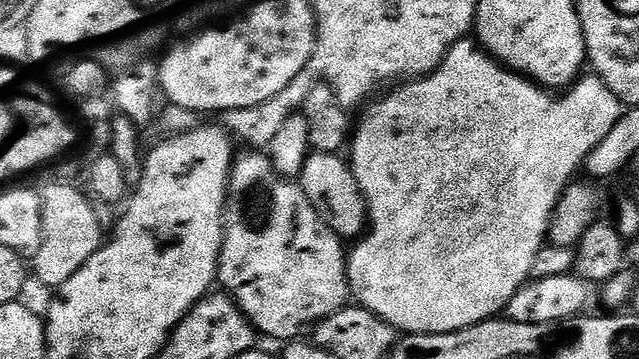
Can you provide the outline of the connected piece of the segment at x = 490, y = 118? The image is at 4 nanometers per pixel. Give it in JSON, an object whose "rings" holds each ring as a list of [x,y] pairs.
{"rings":[[[472,37],[458,40],[450,53],[446,53],[442,65],[436,71],[431,71],[422,79],[401,82],[389,91],[392,92],[385,99],[377,98],[363,108],[364,116],[355,124],[350,140],[352,172],[362,189],[364,200],[368,202],[366,234],[353,246],[357,246],[353,251],[351,248],[348,255],[348,285],[351,294],[359,306],[382,317],[382,321],[395,327],[397,332],[409,335],[450,333],[497,318],[520,292],[521,287],[529,282],[534,261],[546,245],[558,201],[564,196],[568,184],[577,178],[576,170],[579,167],[581,170],[587,164],[588,154],[600,144],[602,137],[606,137],[606,133],[610,133],[610,129],[614,129],[614,125],[618,125],[622,105],[595,73],[585,74],[563,93],[553,93],[539,83],[508,70]]]}

